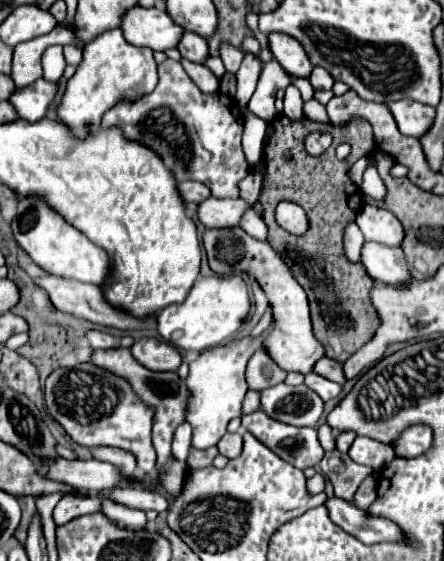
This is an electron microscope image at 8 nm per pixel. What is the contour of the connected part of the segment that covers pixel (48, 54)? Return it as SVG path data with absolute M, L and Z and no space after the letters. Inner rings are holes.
M61 45L47 47L43 53L43 59L41 59L41 65L43 65L43 79L53 81L53 83L59 81L59 77L63 75L63 69L65 69L63 47Z

